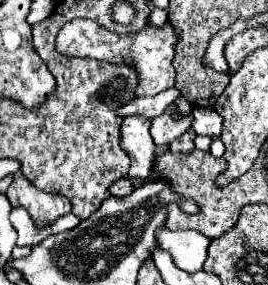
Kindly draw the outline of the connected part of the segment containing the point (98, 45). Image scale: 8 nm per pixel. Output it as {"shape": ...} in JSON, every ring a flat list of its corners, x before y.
{"shape":[[74,19,62,27,58,33,58,51,66,51,66,55,78,55,78,57,92,57,98,61,106,61,112,65,132,65,138,73,138,85,134,89,134,97,148,97,158,95,170,87,174,87,174,47,178,43,178,31,170,21,166,21,162,27,152,25,150,21,146,27,134,35,130,33,112,33,106,27,100,27,94,21]]}

